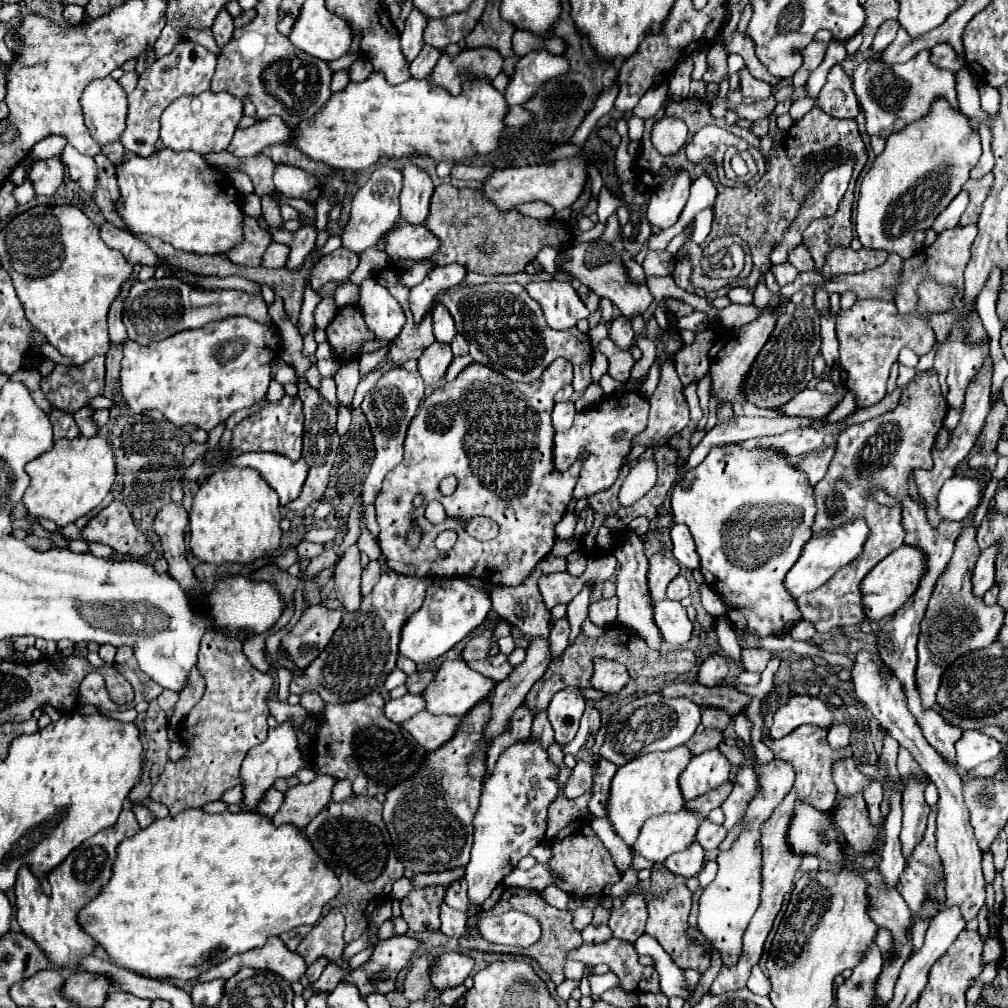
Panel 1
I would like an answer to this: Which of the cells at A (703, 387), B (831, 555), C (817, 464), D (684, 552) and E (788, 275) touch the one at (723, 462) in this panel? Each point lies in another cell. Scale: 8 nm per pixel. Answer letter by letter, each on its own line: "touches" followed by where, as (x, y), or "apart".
A: apart
B: touches (792, 566)
C: touches (805, 474)
D: touches (692, 539)
E: apart

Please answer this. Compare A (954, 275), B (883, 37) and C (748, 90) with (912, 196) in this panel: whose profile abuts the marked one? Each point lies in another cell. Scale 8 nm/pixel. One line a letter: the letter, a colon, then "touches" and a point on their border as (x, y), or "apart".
A: touches (911, 255)
B: apart
C: apart

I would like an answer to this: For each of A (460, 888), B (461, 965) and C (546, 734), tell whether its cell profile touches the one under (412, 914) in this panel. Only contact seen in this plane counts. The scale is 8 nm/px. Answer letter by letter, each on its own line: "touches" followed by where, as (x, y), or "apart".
A: touches (444, 894)
B: apart
C: apart

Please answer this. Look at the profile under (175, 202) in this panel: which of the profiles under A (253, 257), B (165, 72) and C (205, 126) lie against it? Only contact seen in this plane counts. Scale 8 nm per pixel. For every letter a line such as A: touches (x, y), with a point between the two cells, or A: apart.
A: touches (242, 233)
B: touches (139, 155)
C: touches (181, 151)

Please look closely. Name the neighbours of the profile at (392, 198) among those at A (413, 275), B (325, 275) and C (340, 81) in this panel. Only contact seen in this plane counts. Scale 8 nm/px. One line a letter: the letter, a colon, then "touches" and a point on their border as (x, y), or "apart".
A: apart
B: touches (350, 249)
C: apart

